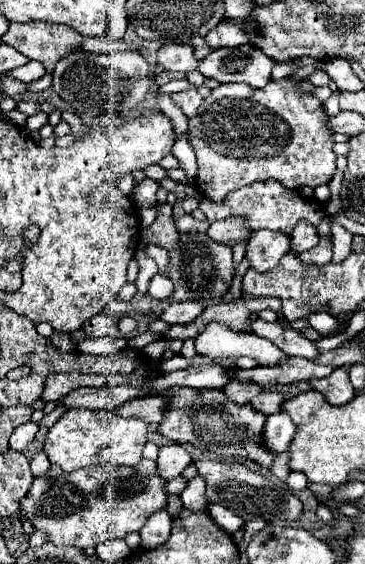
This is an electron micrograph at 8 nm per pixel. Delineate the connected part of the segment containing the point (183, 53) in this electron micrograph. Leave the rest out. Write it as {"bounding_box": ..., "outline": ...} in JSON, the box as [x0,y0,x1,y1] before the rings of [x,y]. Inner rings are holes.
{"bounding_box":[158,44,198,72],"outline":[[[166,44],[158,50],[158,64],[170,72],[192,72],[198,68],[192,44]]]}

